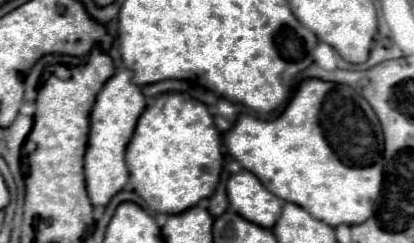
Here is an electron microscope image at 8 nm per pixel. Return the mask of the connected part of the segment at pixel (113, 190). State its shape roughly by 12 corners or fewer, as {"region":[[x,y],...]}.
{"region":[[132,71],[96,95],[84,157],[86,195],[108,201],[126,185],[126,145],[146,107]]}

